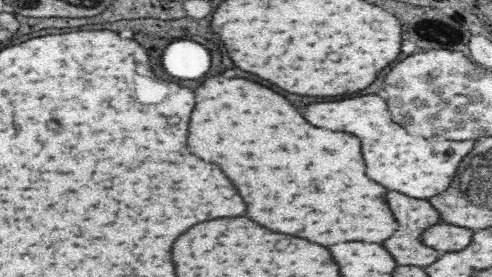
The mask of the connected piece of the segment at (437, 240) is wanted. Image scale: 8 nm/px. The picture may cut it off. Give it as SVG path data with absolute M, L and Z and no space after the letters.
M438 223L430 229L426 229L426 233L422 233L422 243L443 253L464 249L472 241L472 237L470 229Z

